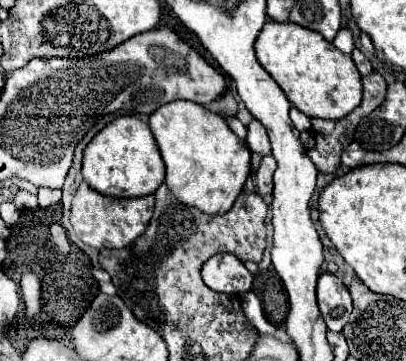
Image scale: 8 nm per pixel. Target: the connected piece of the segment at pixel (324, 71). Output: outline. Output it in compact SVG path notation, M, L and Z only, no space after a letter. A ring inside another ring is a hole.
M265 23L257 37L255 53L261 67L279 83L291 105L307 117L343 119L363 97L361 75L351 55L341 53L331 41L321 39L317 31L305 31L295 23Z

